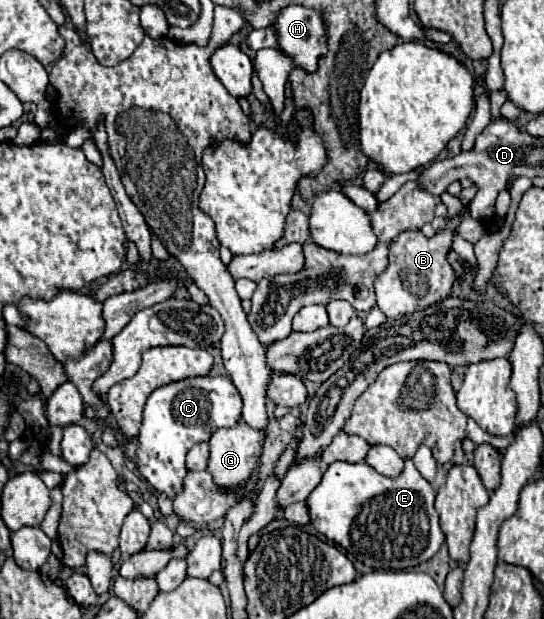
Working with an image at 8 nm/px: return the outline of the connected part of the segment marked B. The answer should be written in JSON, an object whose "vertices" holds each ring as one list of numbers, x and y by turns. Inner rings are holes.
{"vertices":[[445,192,445,194,441,194,441,202,449,210,445,220,451,220,457,214,461,214,461,222,455,230,445,228,443,232,437,232,431,238,423,236,421,232,401,232,389,248,389,266,375,280,377,306,381,308,381,312,387,314,387,318,401,318,405,314,411,314,415,310,423,310,423,308,447,298,451,292,451,286,455,282,453,268,447,262,447,252,451,250,453,238,461,236,463,240,469,240,471,244,475,244,485,234,483,222,469,216,469,208,459,198]]}

